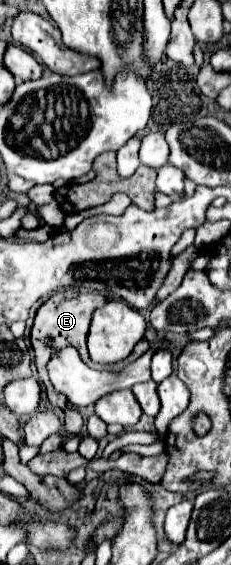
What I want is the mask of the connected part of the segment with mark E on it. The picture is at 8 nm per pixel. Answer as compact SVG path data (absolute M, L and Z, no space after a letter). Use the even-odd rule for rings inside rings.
M57 290L51 294L51 298L47 302L41 304L41 308L37 310L37 316L35 316L35 324L33 324L33 330L31 330L31 346L35 350L35 366L37 366L37 372L39 372L39 378L43 380L45 388L47 388L47 394L49 394L49 400L51 404L63 408L61 402L55 402L59 400L59 396L55 396L55 390L49 386L49 380L47 380L47 374L45 374L45 360L43 360L43 344L45 346L75 346L81 354L81 358L87 362L87 364L93 364L89 354L87 354L87 332L89 332L89 322L91 322L91 316L93 316L93 310L101 304L105 304L105 296L97 294L97 292L79 292L79 290Z

